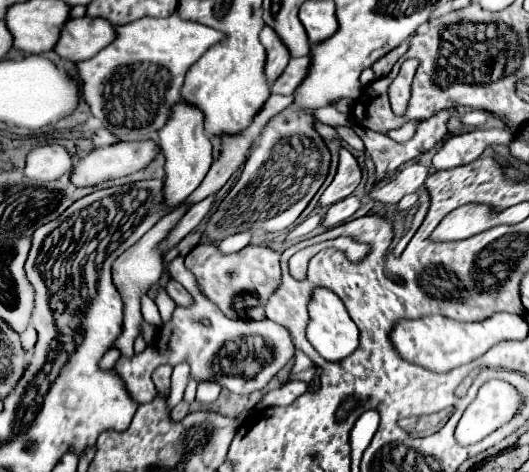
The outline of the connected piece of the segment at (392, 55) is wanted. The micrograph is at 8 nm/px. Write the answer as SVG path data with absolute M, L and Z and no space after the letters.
M402 42L398 48L394 48L392 52L388 52L388 54L382 56L380 60L376 60L376 62L372 64L372 70L374 70L376 78L384 78L386 74L390 74L392 66L396 64L396 60L398 60L406 50L408 50L408 42Z

